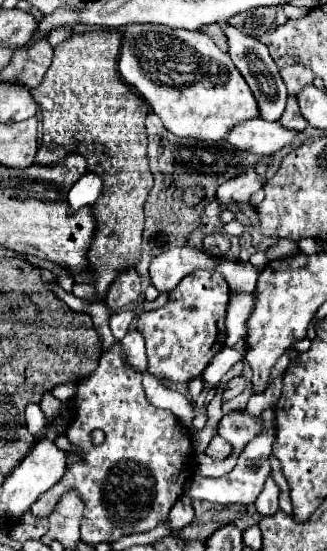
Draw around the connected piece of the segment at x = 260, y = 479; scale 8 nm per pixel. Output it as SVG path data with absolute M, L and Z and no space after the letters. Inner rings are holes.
M265 409L261 417L263 417L263 431L257 436L257 439L253 439L245 449L243 453L239 455L237 459L237 465L231 473L227 473L225 477L219 477L219 479L207 479L195 474L191 483L189 483L189 491L187 495L191 499L205 499L205 501L211 501L211 503L221 503L221 505L231 505L231 503L237 503L237 505L251 505L255 503L257 495L261 493L263 489L263 483L265 483L265 477L269 475L271 467L269 467L269 457L271 457L272 446L275 441L276 429L275 426L275 414L273 409Z

